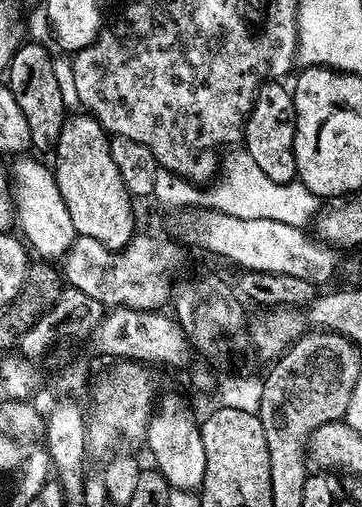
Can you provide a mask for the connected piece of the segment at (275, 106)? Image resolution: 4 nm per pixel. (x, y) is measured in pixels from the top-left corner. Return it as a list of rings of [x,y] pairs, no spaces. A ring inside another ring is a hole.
[[[281,81],[266,82],[258,90],[258,94],[254,97],[254,107],[246,121],[246,133],[244,135],[244,148],[252,156],[252,160],[256,160],[256,165],[264,172],[264,176],[268,176],[268,180],[276,180],[277,182],[293,182],[295,181],[298,169],[296,168],[296,156],[294,155],[294,133],[296,132],[296,124],[294,121],[298,119],[294,111],[294,96],[289,89],[282,87]]]

